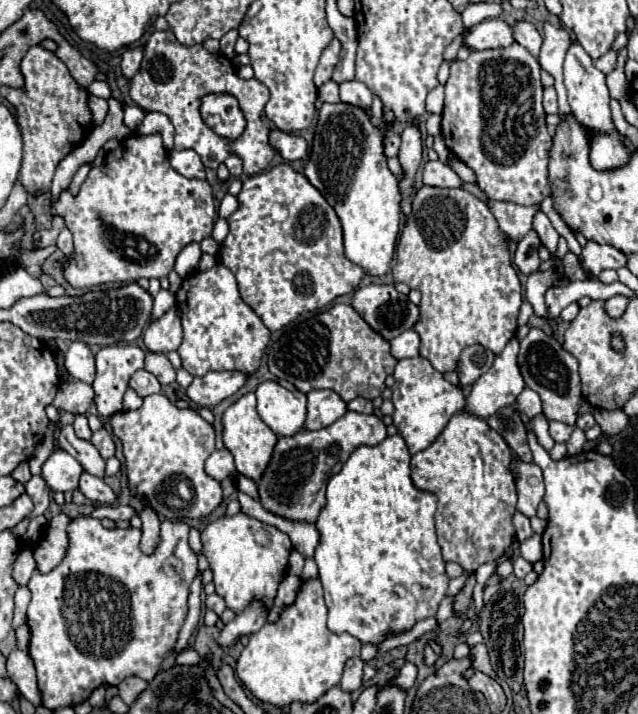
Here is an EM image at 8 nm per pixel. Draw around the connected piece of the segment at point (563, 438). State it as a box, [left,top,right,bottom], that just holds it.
[550,421,574,443]

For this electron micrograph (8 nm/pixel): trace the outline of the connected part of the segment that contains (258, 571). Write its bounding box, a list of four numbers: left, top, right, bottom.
[200,513,292,615]

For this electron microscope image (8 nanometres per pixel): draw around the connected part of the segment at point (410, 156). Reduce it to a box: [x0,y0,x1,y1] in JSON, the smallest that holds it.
[398,127,422,215]

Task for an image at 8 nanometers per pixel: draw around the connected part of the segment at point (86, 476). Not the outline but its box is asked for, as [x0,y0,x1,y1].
[80,473,116,505]

